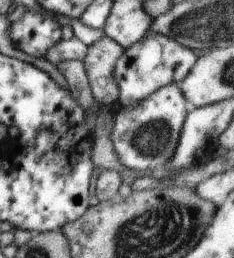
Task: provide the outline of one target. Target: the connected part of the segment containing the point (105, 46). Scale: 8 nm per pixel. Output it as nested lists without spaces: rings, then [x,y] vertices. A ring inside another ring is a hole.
[[[102,37],[88,47],[83,59],[93,98],[101,106],[110,106],[119,98],[119,86],[113,70],[123,48],[110,37]]]

